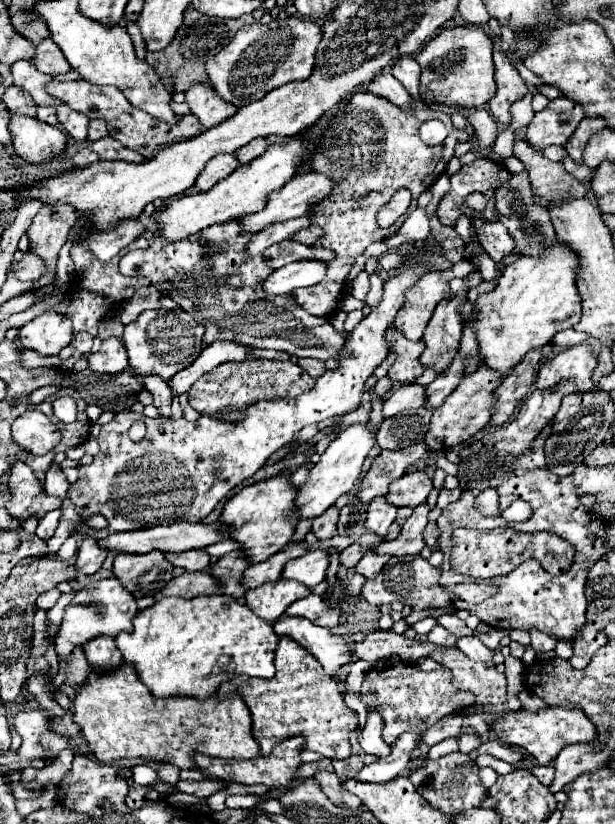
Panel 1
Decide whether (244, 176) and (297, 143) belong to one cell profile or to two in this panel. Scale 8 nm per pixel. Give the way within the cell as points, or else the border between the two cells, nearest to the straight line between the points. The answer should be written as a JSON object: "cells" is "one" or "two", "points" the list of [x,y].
{"cells":"one","points":[[270,162]]}

